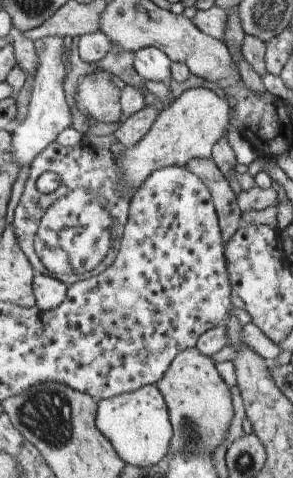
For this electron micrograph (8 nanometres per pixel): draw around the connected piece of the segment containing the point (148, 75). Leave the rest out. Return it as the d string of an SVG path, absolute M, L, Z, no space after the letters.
M155 47L142 48L134 53L134 67L145 80L169 82L171 80L170 58Z

